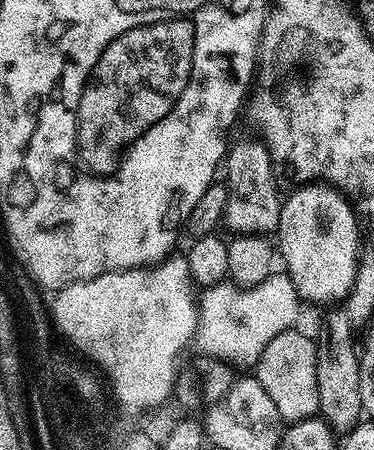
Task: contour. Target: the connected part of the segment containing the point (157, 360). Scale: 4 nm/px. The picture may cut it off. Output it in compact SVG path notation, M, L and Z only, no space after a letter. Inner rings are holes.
M175 253L153 267L138 267L132 271L110 271L92 279L82 279L54 292L55 300L49 303L49 315L58 316L62 326L58 334L66 342L86 354L98 370L114 375L115 387L124 402L140 406L155 403L166 395L168 383L177 374L179 354L183 346L197 335L197 299L191 296L193 280L189 265L182 254Z

